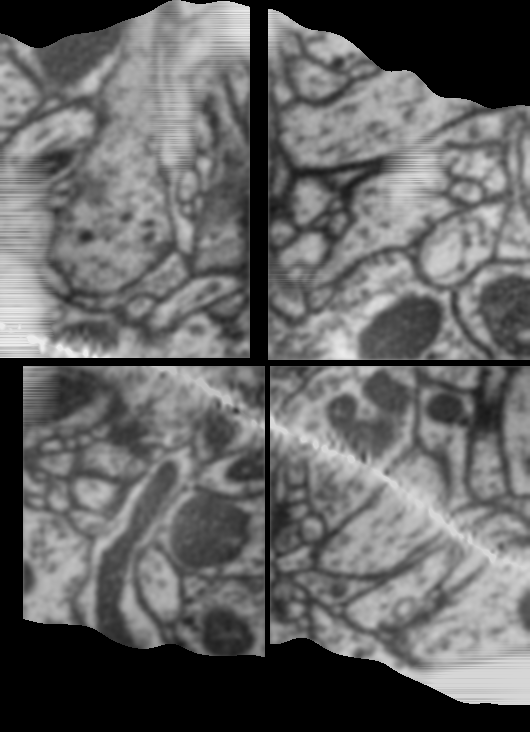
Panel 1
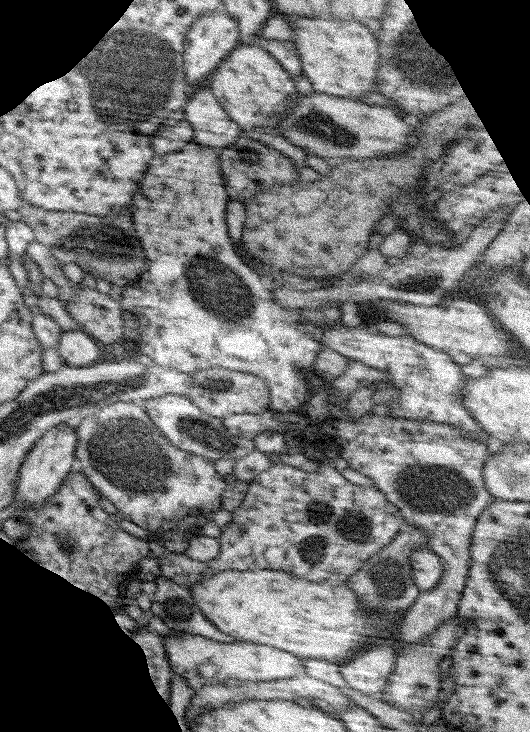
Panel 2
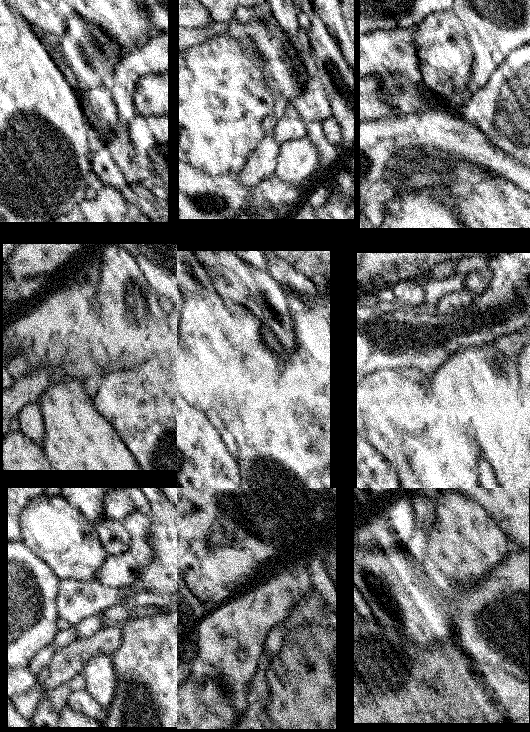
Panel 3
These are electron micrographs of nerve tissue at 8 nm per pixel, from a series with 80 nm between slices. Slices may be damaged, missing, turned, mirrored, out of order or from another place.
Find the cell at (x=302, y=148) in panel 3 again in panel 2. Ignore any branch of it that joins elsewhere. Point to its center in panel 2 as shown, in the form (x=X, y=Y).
(x=77, y=348)

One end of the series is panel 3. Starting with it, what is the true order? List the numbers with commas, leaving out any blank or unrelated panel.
3, 1, 2

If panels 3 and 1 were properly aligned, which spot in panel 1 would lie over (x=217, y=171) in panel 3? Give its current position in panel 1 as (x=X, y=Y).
(x=82, y=565)

